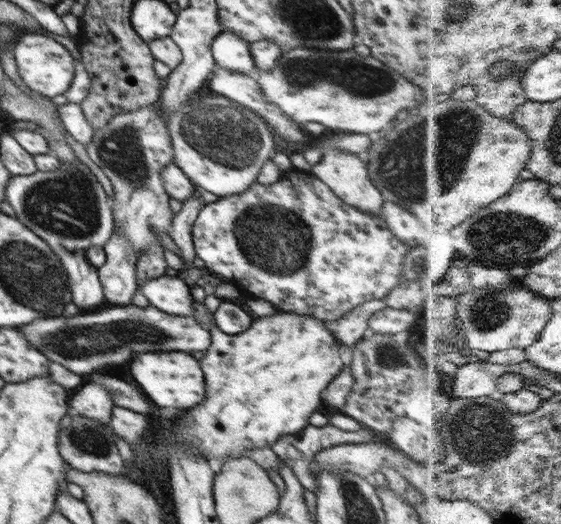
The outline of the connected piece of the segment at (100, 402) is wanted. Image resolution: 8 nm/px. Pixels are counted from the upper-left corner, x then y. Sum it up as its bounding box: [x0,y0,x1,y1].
[69,380,115,425]

